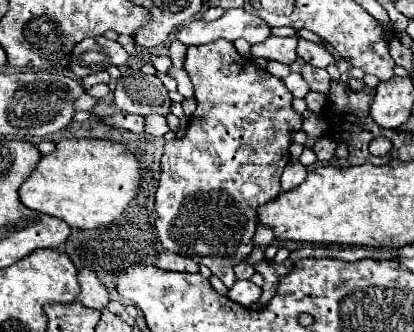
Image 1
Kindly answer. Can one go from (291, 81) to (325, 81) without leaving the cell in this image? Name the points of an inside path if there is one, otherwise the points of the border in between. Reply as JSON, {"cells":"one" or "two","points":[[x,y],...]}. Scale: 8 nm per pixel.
{"cells":"two","points":[[300,72],[301,76],[303,76],[303,78],[305,79],[305,82],[307,82],[307,84],[309,85],[310,91]]}

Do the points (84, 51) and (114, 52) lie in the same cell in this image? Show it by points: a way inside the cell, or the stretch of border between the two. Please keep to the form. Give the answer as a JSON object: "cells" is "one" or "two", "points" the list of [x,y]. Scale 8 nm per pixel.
{"cells":"one","points":[[97,48]]}

